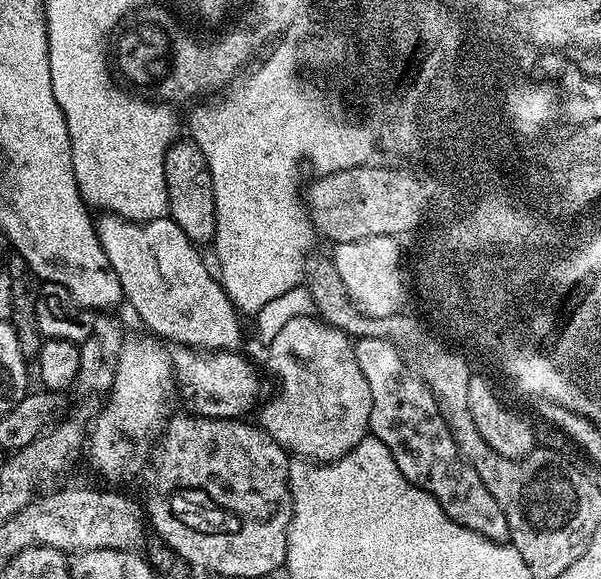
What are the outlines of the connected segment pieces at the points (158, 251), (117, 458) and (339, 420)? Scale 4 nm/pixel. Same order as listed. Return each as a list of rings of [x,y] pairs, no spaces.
[[[104,214],[94,225],[108,265],[114,270],[114,274],[118,274],[126,304],[136,311],[137,318],[149,328],[145,328],[149,333],[155,334],[161,341],[173,340],[173,345],[198,348],[201,352],[231,352],[241,347],[241,317],[232,305],[231,298],[224,292],[224,285],[214,275],[213,269],[211,272],[204,265],[204,260],[196,249],[199,247],[194,245],[172,219],[163,216],[157,220],[137,222]]]
[[[129,335],[122,342],[114,380],[106,393],[108,405],[97,414],[86,436],[86,460],[88,456],[93,470],[102,479],[109,480],[112,486],[124,486],[120,484],[134,479],[143,470],[148,439],[156,431],[161,431],[170,416],[168,407],[172,404],[173,393],[170,391],[170,364],[166,350],[164,352],[159,339],[143,335]]]
[[[305,315],[291,318],[273,340],[266,344],[266,350],[268,357],[264,364],[268,367],[269,374],[276,379],[280,393],[276,400],[265,399],[259,405],[258,424],[270,438],[274,438],[274,442],[283,446],[285,452],[309,462],[331,462],[343,458],[369,435],[368,423],[372,405],[370,386],[366,378],[362,378],[362,370],[358,370],[354,344],[349,337],[337,328],[329,328],[319,318]]]

